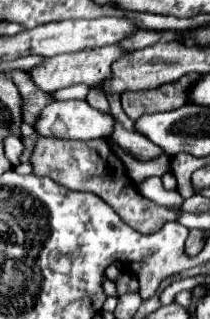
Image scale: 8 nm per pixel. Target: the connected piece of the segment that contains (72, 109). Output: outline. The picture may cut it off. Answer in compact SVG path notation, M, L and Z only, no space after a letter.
M53 101L35 123L43 137L107 139L115 129L115 117L93 109L87 101Z

